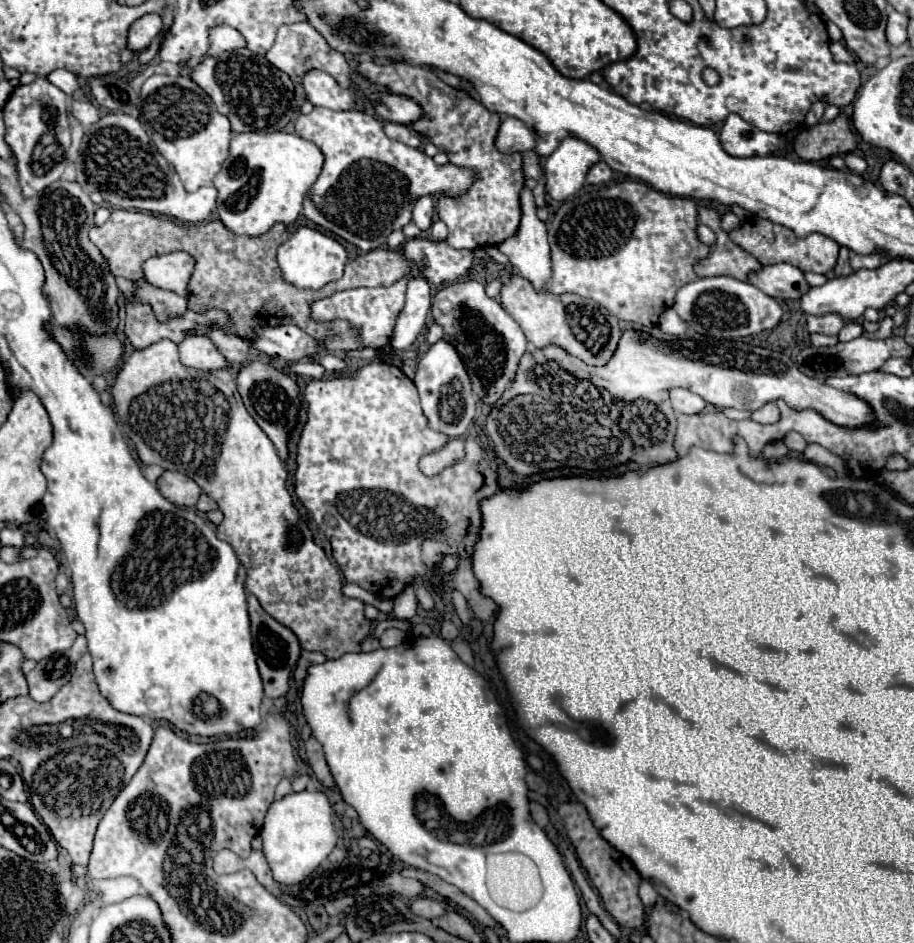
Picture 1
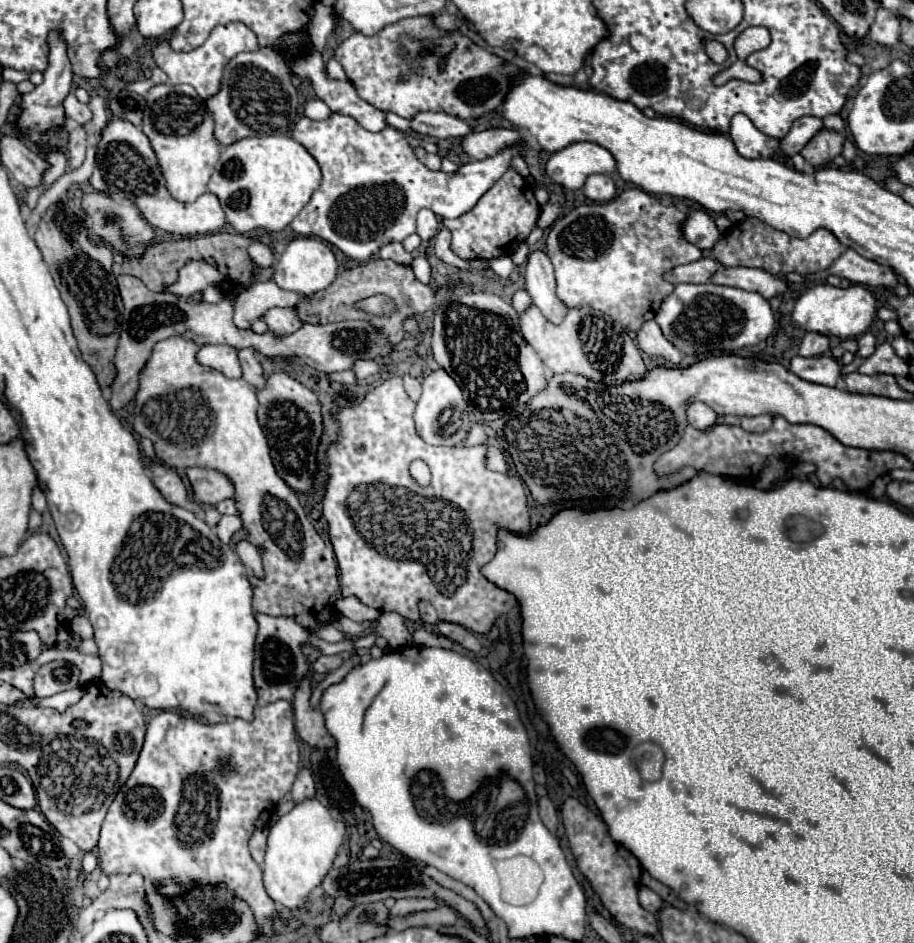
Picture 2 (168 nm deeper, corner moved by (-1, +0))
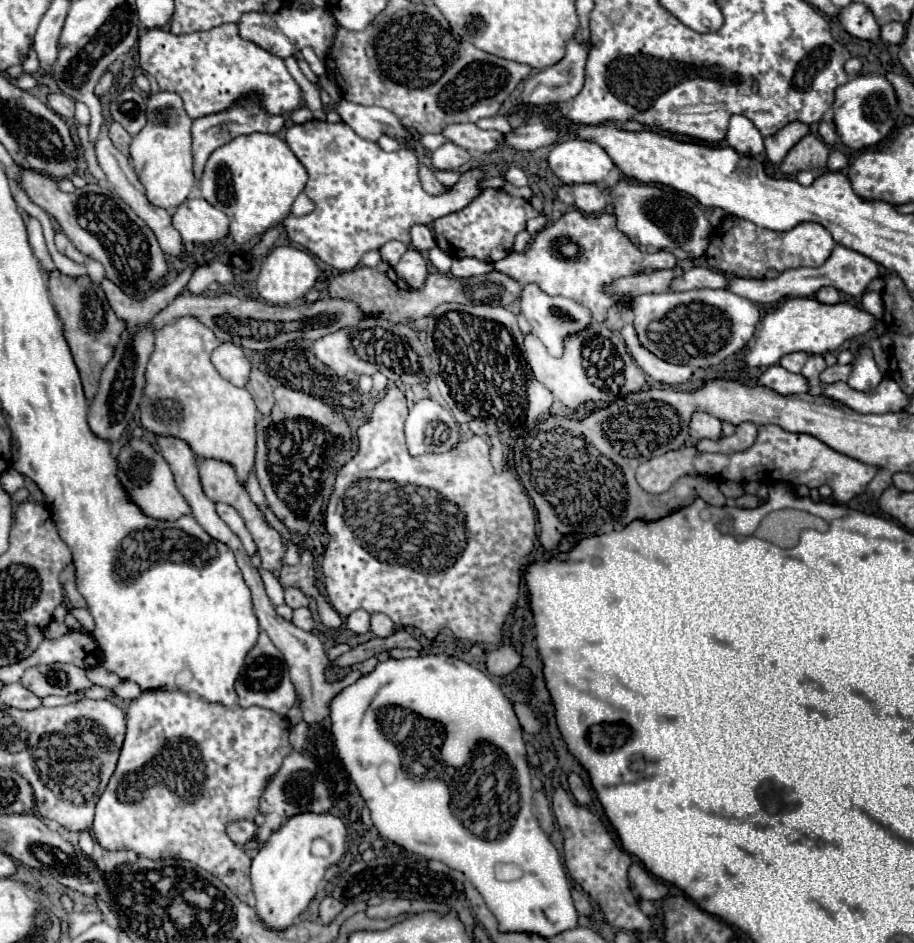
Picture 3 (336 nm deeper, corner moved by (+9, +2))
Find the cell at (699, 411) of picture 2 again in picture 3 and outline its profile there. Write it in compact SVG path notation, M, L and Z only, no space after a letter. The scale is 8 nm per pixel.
M694 412L690 418L690 436L694 440L702 440L702 438L720 438L720 420L710 416L708 412Z

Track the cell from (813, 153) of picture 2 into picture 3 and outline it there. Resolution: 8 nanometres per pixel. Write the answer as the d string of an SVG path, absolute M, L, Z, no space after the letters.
M806 134L782 160L784 174L796 174L798 170L824 170L830 150L826 142L816 134Z

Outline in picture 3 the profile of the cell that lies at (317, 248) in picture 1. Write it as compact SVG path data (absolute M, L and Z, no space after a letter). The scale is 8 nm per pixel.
M278 246L264 258L256 280L256 290L270 304L288 304L300 300L316 284L318 274L320 270L310 252L296 246Z

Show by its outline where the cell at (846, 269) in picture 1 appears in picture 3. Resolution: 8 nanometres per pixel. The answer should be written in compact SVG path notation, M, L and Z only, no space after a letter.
M824 286L824 288L820 288L816 292L816 298L820 302L824 302L824 304L836 304L840 300L840 292L836 288L832 288L832 286Z

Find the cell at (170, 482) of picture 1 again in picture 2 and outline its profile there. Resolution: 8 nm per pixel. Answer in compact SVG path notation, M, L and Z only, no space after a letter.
M188 468L186 476L194 490L194 498L202 504L218 504L234 498L234 484L230 478L212 468Z

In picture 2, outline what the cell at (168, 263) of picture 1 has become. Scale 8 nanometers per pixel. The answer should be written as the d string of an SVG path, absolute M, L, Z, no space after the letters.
M192 260L180 270L180 278L176 284L168 288L168 292L178 294L182 298L190 298L194 294L204 292L210 284L222 284L224 276L218 272L216 266L210 266L208 262Z

